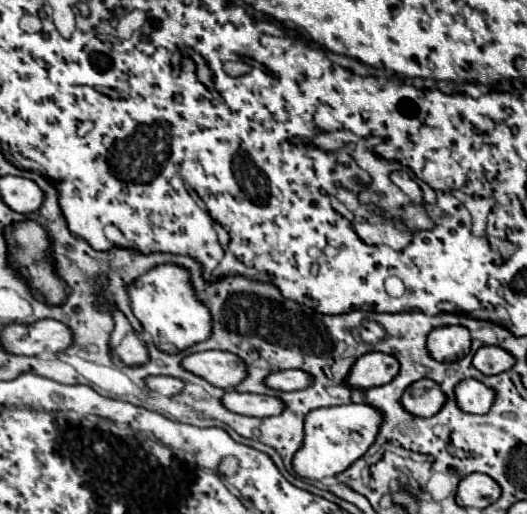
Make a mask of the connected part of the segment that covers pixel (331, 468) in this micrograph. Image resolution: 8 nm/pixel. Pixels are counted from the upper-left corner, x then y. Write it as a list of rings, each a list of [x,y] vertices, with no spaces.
[[[342,405],[342,407],[320,407],[312,409],[304,417],[304,439],[302,449],[294,453],[292,469],[296,475],[306,479],[324,479],[342,473],[356,459],[360,459],[366,449],[374,443],[380,429],[382,415],[370,405]]]

